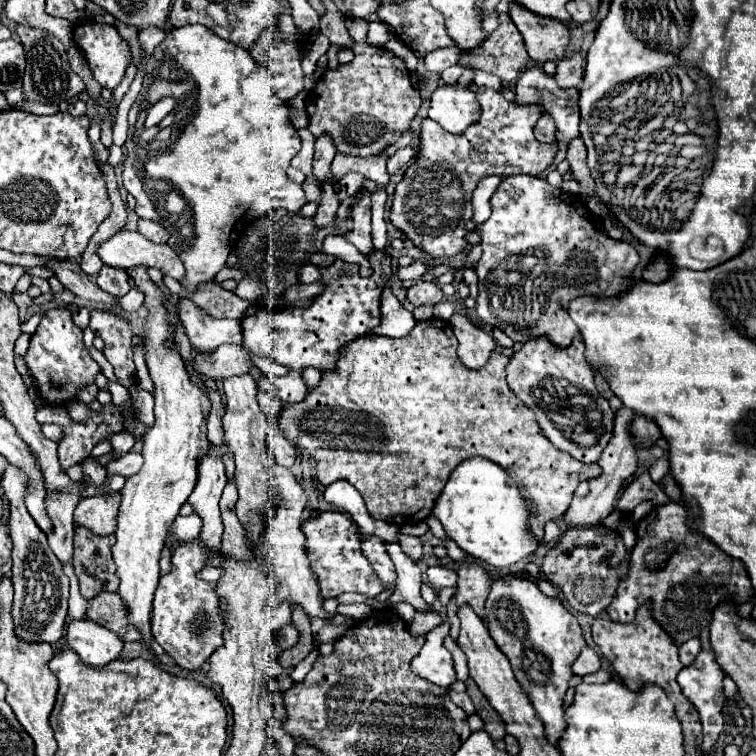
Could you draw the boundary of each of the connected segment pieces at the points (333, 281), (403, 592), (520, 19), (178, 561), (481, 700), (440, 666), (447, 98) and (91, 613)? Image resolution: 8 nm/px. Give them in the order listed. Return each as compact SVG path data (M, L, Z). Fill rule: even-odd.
M373 249L367 259L373 269L373 275L367 279L359 277L359 265L345 263L339 257L335 257L335 261L327 267L317 267L323 281L323 293L313 297L309 307L283 311L265 311L263 307L257 307L255 315L247 315L241 319L243 343L253 353L269 357L287 369L335 369L339 349L355 337L369 335L381 323L381 293L385 285L389 285L393 275L391 257L385 251ZM341 271L351 271L351 279L339 279Z
M387 543L387 553L391 557L391 561L395 563L395 571L397 571L397 587L395 587L395 595L389 597L391 605L405 601L411 603L417 611L425 611L431 605L421 597L421 583L423 583L423 573L417 567L417 563L407 557L399 543Z
M511 3L509 17L523 35L531 59L543 63L549 59L557 61L565 55L569 43L569 29L565 23L559 23L555 19L543 19L541 15L531 15L531 11L519 7L517 3Z
M181 543L171 557L171 571L161 577L155 591L151 627L155 641L187 671L197 671L223 645L223 613L219 611L217 585L197 577L211 561L211 553L199 543Z
M467 679L465 685L467 685L467 695L471 697L477 715L479 715L479 717L483 719L483 723L485 723L487 733L489 733L495 741L497 741L497 739L503 739L503 737L507 735L507 725L503 723L503 719L499 717L499 713L489 705L489 701L487 701L485 695L479 691L479 687L477 687L477 683L475 683L473 679Z
M445 621L427 635L423 649L411 661L411 669L415 675L419 675L435 685L441 685L441 687L449 687L457 679L455 667L453 667L453 657L443 647L443 639L447 635L449 635L449 623Z
M441 85L431 97L429 117L449 133L463 133L479 119L479 103L475 93L459 85Z
M101 591L95 595L95 599L89 599L87 617L117 633L121 641L141 641L141 633L135 627L129 627L125 603L117 593Z

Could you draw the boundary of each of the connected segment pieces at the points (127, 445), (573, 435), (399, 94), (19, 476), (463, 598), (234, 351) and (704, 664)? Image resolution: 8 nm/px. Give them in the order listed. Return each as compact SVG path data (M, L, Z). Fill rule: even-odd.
M115 433L115 435L109 435L107 441L113 445L113 451L117 455L125 455L131 451L133 443L135 443L135 437L131 437L129 433Z
M543 337L529 339L519 351L513 353L505 371L507 371L507 383L511 391L535 413L537 425L543 431L543 435L559 451L565 451L583 463L597 463L597 433L603 433L603 429L613 429L615 413L609 409L607 399L601 397L599 391L595 389L593 367L585 361L583 351L585 351L585 345L581 337L575 337L569 347L555 347L551 341ZM577 435L583 435L583 443L579 445L577 445Z
M355 43L351 49L355 51L355 59L347 65L325 71L309 91L305 101L309 131L315 137L329 133L339 153L373 157L407 131L422 100L411 85L409 69L391 51L369 43ZM381 95L389 97L381 99Z
M9 467L3 471L1 487L5 497L9 499L9 521L7 529L13 541L13 587L15 587L15 601L13 601L13 621L15 633L23 641L47 641L55 643L65 629L67 617L67 599L69 599L69 579L65 577L59 559L51 551L47 543L47 535L39 531L39 525L31 519L29 511L25 509L25 497L29 493L29 479L19 471L19 467Z
M461 563L457 575L459 575L459 581L457 581L457 585L459 585L457 605L469 603L475 609L475 613L481 619L485 619L483 605L485 605L485 599L487 599L487 593L489 593L489 585L491 585L489 575L477 563Z
M219 345L211 353L195 355L195 369L211 381L221 381L233 375L249 373L251 359L241 345Z
M701 651L697 659L679 671L679 685L683 695L697 707L703 725L703 753L709 753L723 731L723 669L717 665L713 651Z

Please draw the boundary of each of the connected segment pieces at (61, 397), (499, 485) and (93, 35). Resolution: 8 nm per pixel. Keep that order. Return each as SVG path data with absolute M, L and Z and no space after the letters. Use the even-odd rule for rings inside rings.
M65 307L49 309L37 331L31 335L31 345L25 355L27 369L35 381L35 389L39 397L47 405L67 405L71 403L79 389L95 383L101 367L91 359L89 351L83 345L83 331L73 323L71 313Z
M485 457L467 459L451 473L435 501L433 515L445 527L447 537L465 553L499 569L525 559L537 549L537 539L527 535L527 507L517 483Z
M83 21L75 27L73 33L75 45L81 49L95 81L103 89L115 89L125 73L129 63L129 45L113 25Z

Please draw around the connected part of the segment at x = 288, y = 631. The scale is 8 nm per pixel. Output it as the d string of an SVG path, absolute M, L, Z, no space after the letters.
M293 625L283 627L283 631L279 631L279 635L277 635L277 645L281 651L295 647L297 641L299 641L299 631Z

